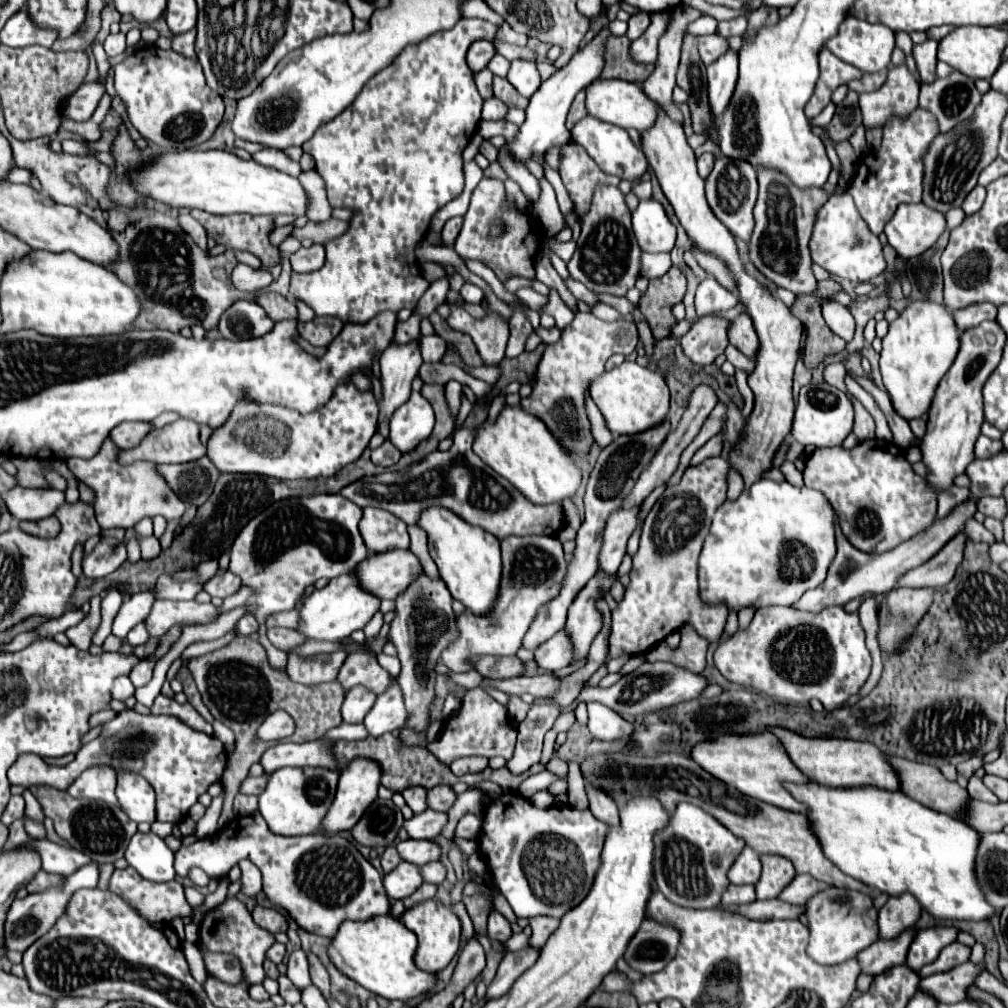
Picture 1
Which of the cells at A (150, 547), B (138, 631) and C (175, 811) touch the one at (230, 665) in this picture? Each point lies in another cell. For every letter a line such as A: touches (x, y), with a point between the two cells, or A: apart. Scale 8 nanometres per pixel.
A: apart
B: apart
C: touches (225, 766)

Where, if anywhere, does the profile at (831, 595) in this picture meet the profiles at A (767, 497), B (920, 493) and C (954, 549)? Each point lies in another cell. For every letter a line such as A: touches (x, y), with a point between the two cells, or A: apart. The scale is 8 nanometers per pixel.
A: touches (819, 584)
B: touches (887, 550)
C: touches (928, 559)

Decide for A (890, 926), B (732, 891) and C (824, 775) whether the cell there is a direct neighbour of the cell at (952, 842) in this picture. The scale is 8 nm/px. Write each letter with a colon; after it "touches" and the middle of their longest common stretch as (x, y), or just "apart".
A: touches (910, 896)
B: apart
C: touches (856, 788)

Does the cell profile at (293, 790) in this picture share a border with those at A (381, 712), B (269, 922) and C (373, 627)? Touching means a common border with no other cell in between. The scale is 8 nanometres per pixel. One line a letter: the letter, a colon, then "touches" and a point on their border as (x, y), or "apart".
A: apart
B: apart
C: apart

